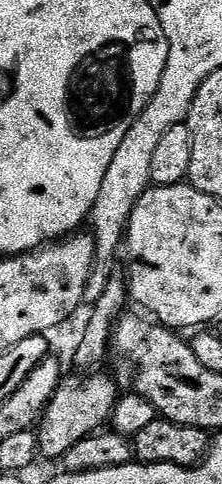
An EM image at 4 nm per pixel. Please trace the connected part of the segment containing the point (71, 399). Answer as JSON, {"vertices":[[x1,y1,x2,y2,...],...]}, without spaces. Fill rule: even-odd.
{"vertices":[[105,372,86,373,77,378,66,377,53,399,50,400,44,414,41,415,37,435,41,444,42,455,47,459,59,460,79,440,88,438,100,431,101,426,113,417,113,409,117,404,119,389]]}

